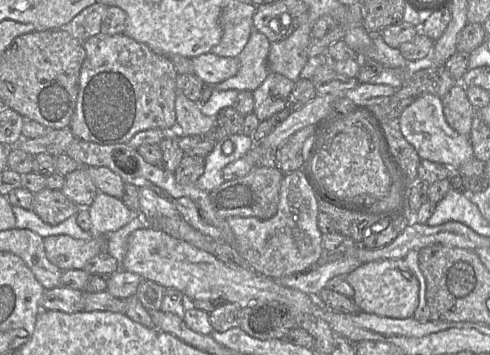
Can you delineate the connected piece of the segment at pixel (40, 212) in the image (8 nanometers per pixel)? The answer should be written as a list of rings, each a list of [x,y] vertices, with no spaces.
[[[45,188],[42,191],[34,194],[33,198],[33,204],[32,204],[32,211],[46,224],[55,226],[60,224],[61,222],[65,221],[69,217],[76,215],[80,209],[85,208],[79,208],[76,204],[71,202],[62,192],[61,190],[52,190]]]

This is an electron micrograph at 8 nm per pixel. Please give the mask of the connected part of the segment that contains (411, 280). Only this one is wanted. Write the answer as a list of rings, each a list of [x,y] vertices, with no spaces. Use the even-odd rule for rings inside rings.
[[[403,259],[364,263],[345,278],[354,290],[352,300],[360,311],[397,319],[414,316],[419,302],[419,281]]]

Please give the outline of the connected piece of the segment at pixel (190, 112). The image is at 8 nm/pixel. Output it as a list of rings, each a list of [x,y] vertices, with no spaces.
[[[177,93],[175,101],[176,129],[183,136],[206,134],[217,128],[217,118],[205,116],[199,103]]]

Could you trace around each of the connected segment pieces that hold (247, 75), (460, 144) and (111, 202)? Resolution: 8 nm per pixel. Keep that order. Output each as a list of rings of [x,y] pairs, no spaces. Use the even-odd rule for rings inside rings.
[[[253,30],[242,52],[238,55],[239,71],[237,74],[221,83],[209,84],[219,91],[256,90],[269,74],[268,55],[271,42],[268,38]]]
[[[424,93],[404,109],[399,118],[399,128],[405,140],[415,149],[421,160],[443,164],[456,171],[474,157],[469,137],[462,136],[447,122],[440,97]]]
[[[98,193],[87,210],[92,224],[90,233],[94,236],[109,235],[135,217],[135,212],[125,206],[121,199],[104,193]]]

